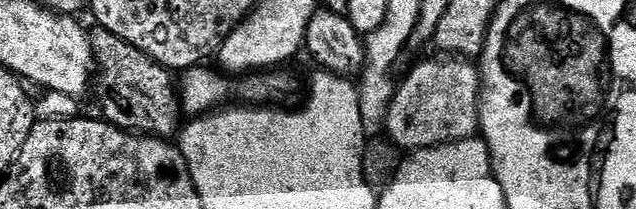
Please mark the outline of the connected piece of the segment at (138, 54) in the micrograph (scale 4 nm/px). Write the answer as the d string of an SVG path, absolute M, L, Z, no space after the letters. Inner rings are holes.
M96 28L94 32L90 38L98 73L97 89L99 85L99 97L103 100L102 116L128 133L160 139L174 138L174 133L176 136L180 132L179 120L184 120L185 114L176 82L175 85L171 82L169 70L108 29Z

